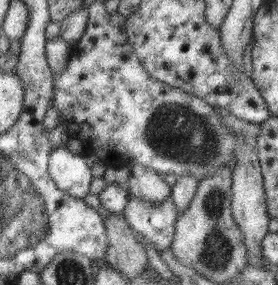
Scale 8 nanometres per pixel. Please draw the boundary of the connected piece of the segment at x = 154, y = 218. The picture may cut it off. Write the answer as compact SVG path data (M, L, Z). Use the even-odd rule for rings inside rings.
M128 192L121 214L136 234L149 239L156 253L168 248L172 243L179 213L171 194L168 194L164 201L150 203Z

